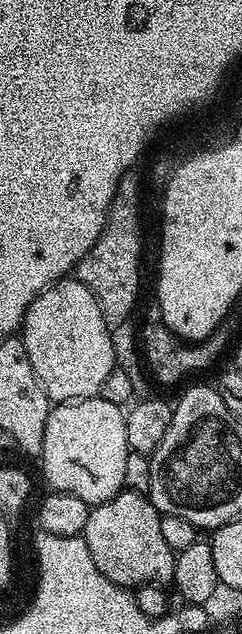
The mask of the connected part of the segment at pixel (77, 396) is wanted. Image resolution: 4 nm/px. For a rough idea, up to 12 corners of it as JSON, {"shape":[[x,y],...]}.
{"shape":[[81,281],[47,286],[19,336],[50,402],[114,376],[111,327]]}

